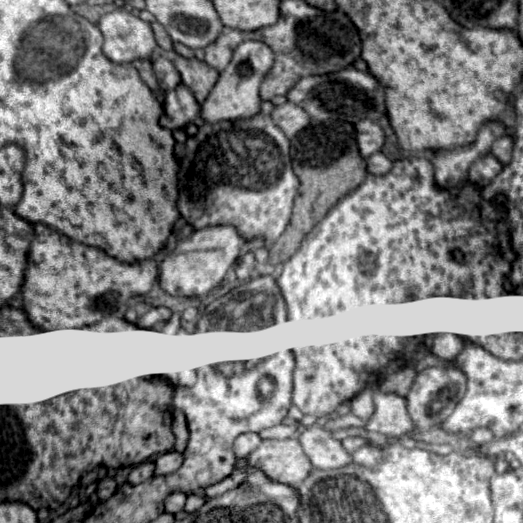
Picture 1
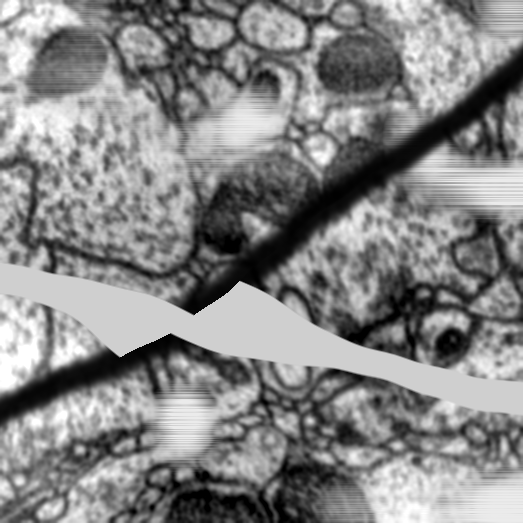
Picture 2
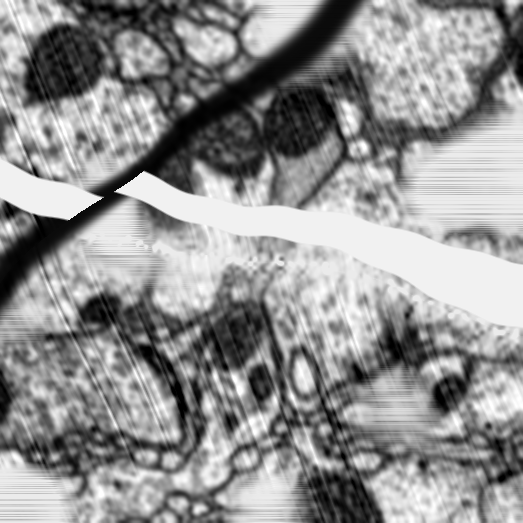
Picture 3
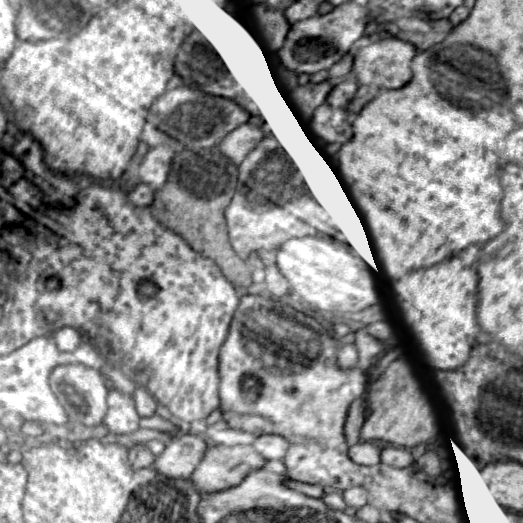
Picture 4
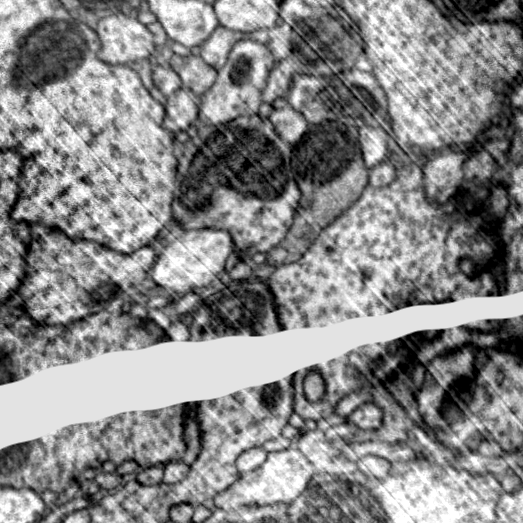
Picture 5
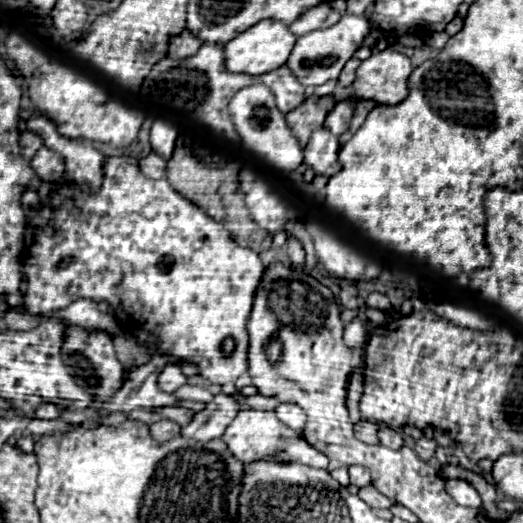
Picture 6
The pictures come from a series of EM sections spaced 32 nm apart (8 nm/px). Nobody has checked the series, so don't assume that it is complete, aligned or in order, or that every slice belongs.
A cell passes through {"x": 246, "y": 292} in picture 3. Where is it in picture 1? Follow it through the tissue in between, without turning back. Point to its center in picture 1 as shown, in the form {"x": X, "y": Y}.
{"x": 244, "y": 269}

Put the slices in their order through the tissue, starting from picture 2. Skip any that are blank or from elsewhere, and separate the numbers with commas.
2, 3, 5, 6, 1, 4

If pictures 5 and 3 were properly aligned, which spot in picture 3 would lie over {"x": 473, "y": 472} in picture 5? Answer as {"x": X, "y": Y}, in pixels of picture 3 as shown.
{"x": 460, "y": 459}

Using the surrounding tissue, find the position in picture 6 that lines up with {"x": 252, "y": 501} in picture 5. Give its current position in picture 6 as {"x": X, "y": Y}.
{"x": 288, "y": 462}

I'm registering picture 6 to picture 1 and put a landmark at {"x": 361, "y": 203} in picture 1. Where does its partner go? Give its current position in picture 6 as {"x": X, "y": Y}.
{"x": 172, "y": 208}

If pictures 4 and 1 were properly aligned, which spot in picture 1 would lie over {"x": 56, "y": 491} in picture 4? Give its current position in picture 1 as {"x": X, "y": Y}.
{"x": 458, "y": 497}

